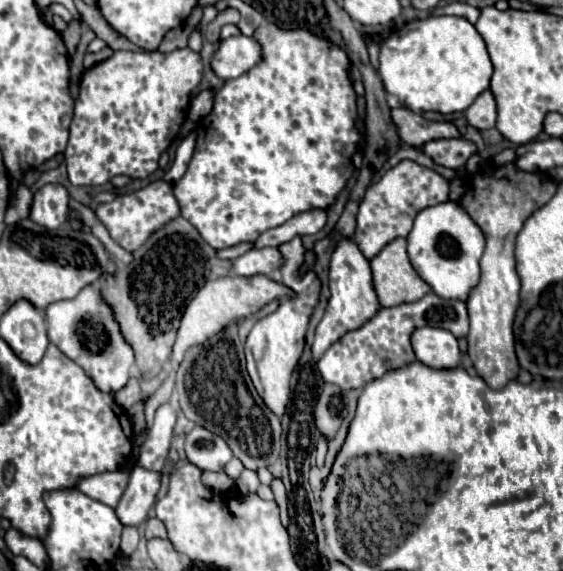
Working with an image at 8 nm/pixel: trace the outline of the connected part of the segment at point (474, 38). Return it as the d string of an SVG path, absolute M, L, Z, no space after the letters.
M429 16L427 20L411 22L403 32L393 34L379 52L379 76L383 78L385 90L393 94L401 104L411 108L413 112L433 110L441 114L463 112L473 100L489 88L493 76L493 64L489 60L485 40L477 32L477 28L461 16Z

